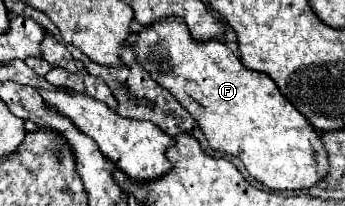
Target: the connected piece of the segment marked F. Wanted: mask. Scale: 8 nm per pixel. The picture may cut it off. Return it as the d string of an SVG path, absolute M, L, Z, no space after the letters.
M161 20L139 34L133 50L139 64L149 70L153 80L167 88L199 122L209 146L243 160L247 172L271 190L309 190L327 176L329 156L317 130L289 100L285 100L285 96L281 96L277 84L267 74L245 68L223 42L209 40L205 44L197 44L189 36L183 20Z

